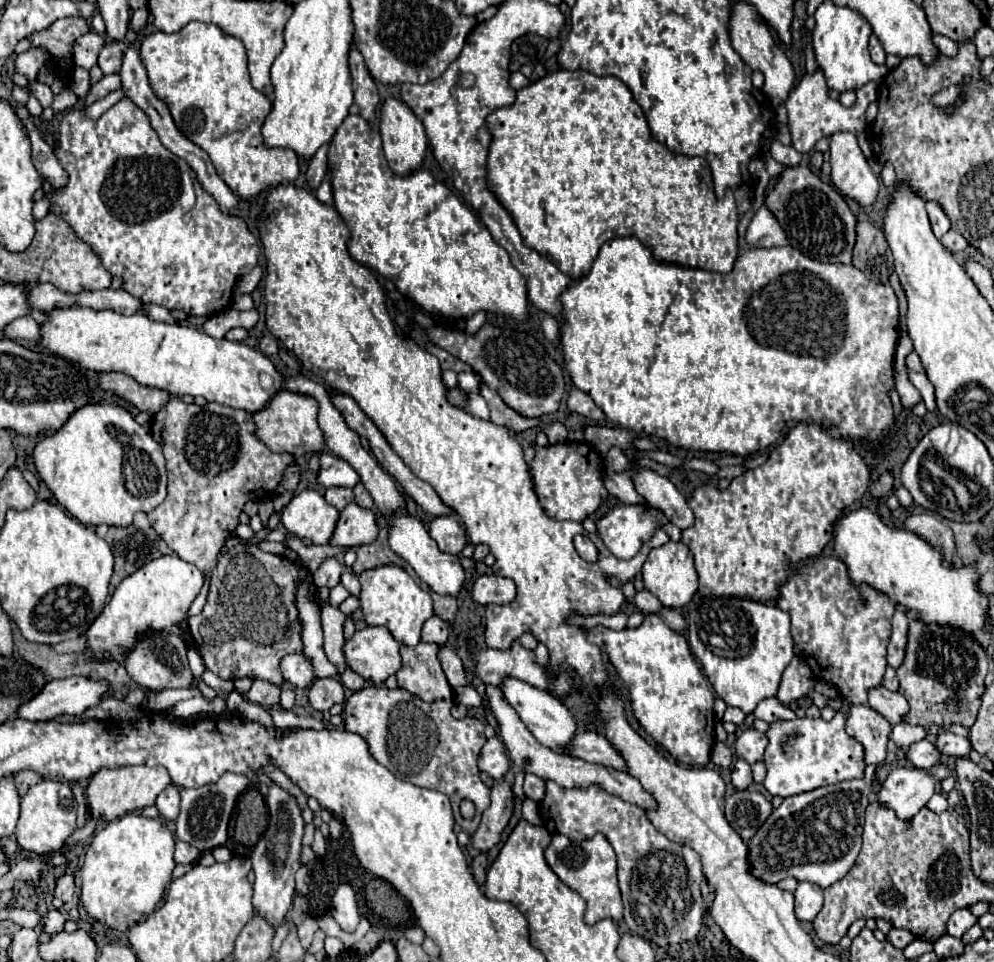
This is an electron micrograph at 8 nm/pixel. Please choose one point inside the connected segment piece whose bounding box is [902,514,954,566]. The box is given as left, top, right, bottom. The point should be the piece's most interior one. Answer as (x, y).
(926, 526)

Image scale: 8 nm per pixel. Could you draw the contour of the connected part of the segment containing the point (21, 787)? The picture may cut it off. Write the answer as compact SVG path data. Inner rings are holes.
M22 770L22 772L18 772L18 774L14 776L14 780L16 780L18 794L24 796L24 792L28 792L30 786L34 786L34 784L38 784L38 782L42 780L42 776L38 776L36 772L30 772L30 770Z

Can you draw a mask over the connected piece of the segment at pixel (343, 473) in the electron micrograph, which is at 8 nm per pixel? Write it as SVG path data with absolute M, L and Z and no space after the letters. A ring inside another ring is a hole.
M330 452L320 454L320 470L318 470L316 480L322 488L330 488L330 486L354 488L360 482L356 470L346 460L336 458Z

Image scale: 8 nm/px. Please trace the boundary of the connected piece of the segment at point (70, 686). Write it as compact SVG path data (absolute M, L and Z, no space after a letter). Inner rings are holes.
M74 676L64 680L52 680L44 690L18 710L26 720L52 720L60 714L78 716L84 710L100 704L108 694L106 680L92 680L86 676Z

